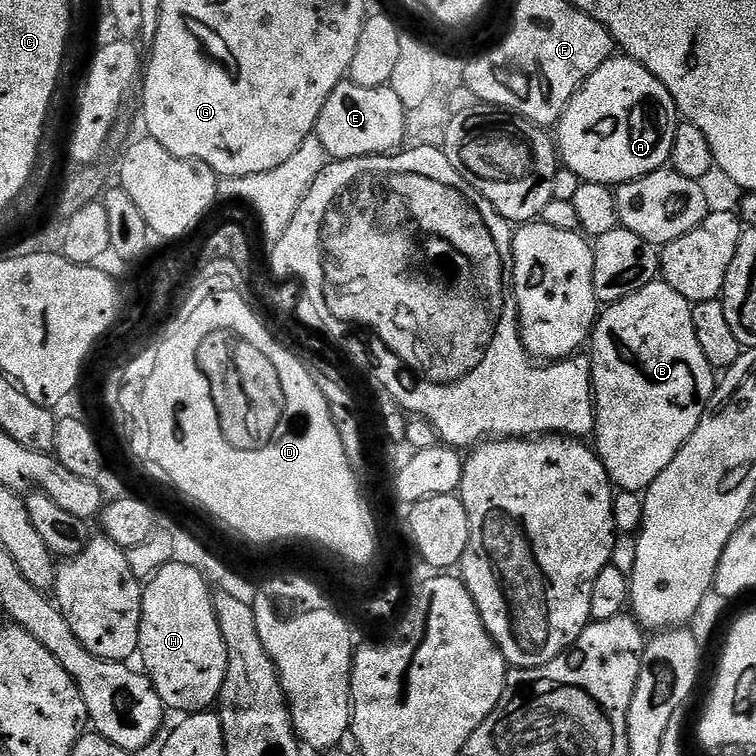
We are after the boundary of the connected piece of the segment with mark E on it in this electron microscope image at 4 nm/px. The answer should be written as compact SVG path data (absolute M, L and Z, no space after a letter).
M345 82L336 87L330 98L326 98L326 106L322 106L322 114L318 114L314 135L322 146L326 146L326 154L332 160L392 154L405 143L408 116L409 113L402 106L402 98L394 94L391 86L367 89Z

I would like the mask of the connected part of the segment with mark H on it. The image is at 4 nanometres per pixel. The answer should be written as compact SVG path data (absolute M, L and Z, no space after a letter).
M171 560L158 569L143 585L142 618L140 619L140 651L143 671L152 681L152 689L162 698L165 709L172 708L179 714L191 714L211 709L220 699L222 682L226 682L226 642L216 617L213 589L204 573L192 566Z

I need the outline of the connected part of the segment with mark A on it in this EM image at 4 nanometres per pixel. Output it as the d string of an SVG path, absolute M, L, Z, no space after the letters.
M623 54L613 55L611 60L602 62L590 78L570 98L560 123L554 128L554 143L558 149L563 167L569 168L585 184L606 184L619 186L632 180L641 180L651 172L659 172L671 161L674 134L678 123L676 103L646 66Z

